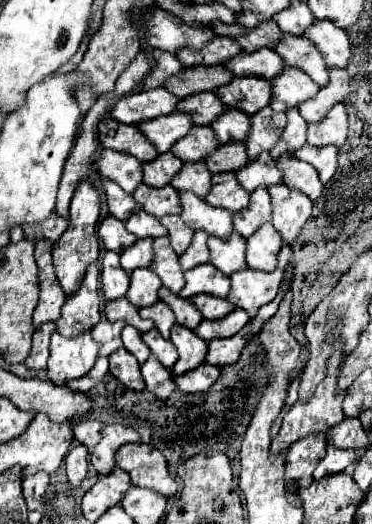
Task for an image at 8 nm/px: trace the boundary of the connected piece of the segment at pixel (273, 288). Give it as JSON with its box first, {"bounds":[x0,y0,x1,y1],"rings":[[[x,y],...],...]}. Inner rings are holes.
{"bounds":[228,248,292,318],"rings":[[[284,248],[284,260],[278,262],[276,270],[272,272],[262,272],[262,270],[238,270],[230,276],[232,280],[232,290],[228,294],[228,300],[246,310],[250,314],[250,318],[256,316],[256,312],[260,310],[260,306],[272,302],[278,294],[282,276],[284,276],[284,268],[290,262],[292,252],[290,248]]]}

